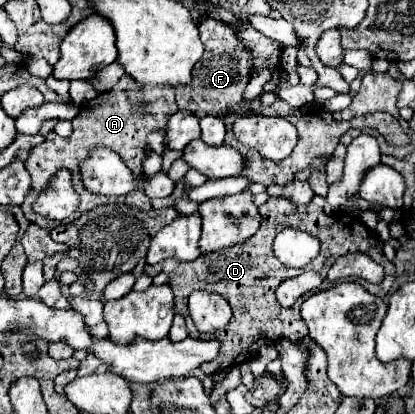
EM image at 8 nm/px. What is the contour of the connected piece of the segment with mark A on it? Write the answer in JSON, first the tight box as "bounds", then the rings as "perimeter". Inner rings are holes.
{"bounds":[22,74,178,228],"perimeter":[[[124,74],[124,78],[118,80],[118,84],[100,94],[98,102],[94,104],[84,104],[78,112],[78,116],[72,118],[72,126],[74,126],[74,132],[70,138],[62,138],[58,134],[48,134],[46,140],[42,144],[38,144],[36,148],[30,150],[30,156],[26,160],[26,170],[30,172],[32,176],[32,188],[28,192],[28,198],[24,200],[22,204],[22,212],[24,216],[30,220],[30,222],[36,222],[44,228],[54,228],[58,226],[60,222],[54,222],[46,216],[40,216],[32,210],[32,202],[36,200],[38,192],[44,188],[42,184],[48,184],[50,176],[56,174],[56,170],[60,168],[70,168],[72,172],[80,174],[80,164],[90,158],[92,150],[96,146],[100,148],[110,148],[114,150],[116,154],[122,156],[124,164],[134,172],[134,178],[136,178],[136,190],[132,190],[130,194],[124,194],[124,196],[102,196],[102,194],[92,194],[86,186],[82,186],[80,178],[78,180],[72,180],[74,182],[74,188],[76,192],[80,194],[80,208],[76,212],[76,216],[100,206],[100,204],[108,204],[108,202],[116,202],[116,204],[128,204],[128,206],[134,206],[143,212],[148,212],[152,208],[152,200],[144,194],[144,184],[140,184],[140,178],[144,178],[144,170],[142,170],[142,162],[148,154],[148,134],[150,132],[166,132],[166,124],[168,124],[168,118],[178,110],[175,100],[175,88],[172,86],[142,86],[140,82],[136,82],[134,78],[128,78],[128,74]],[[140,102],[146,102],[148,106],[146,108],[140,108]]]}

